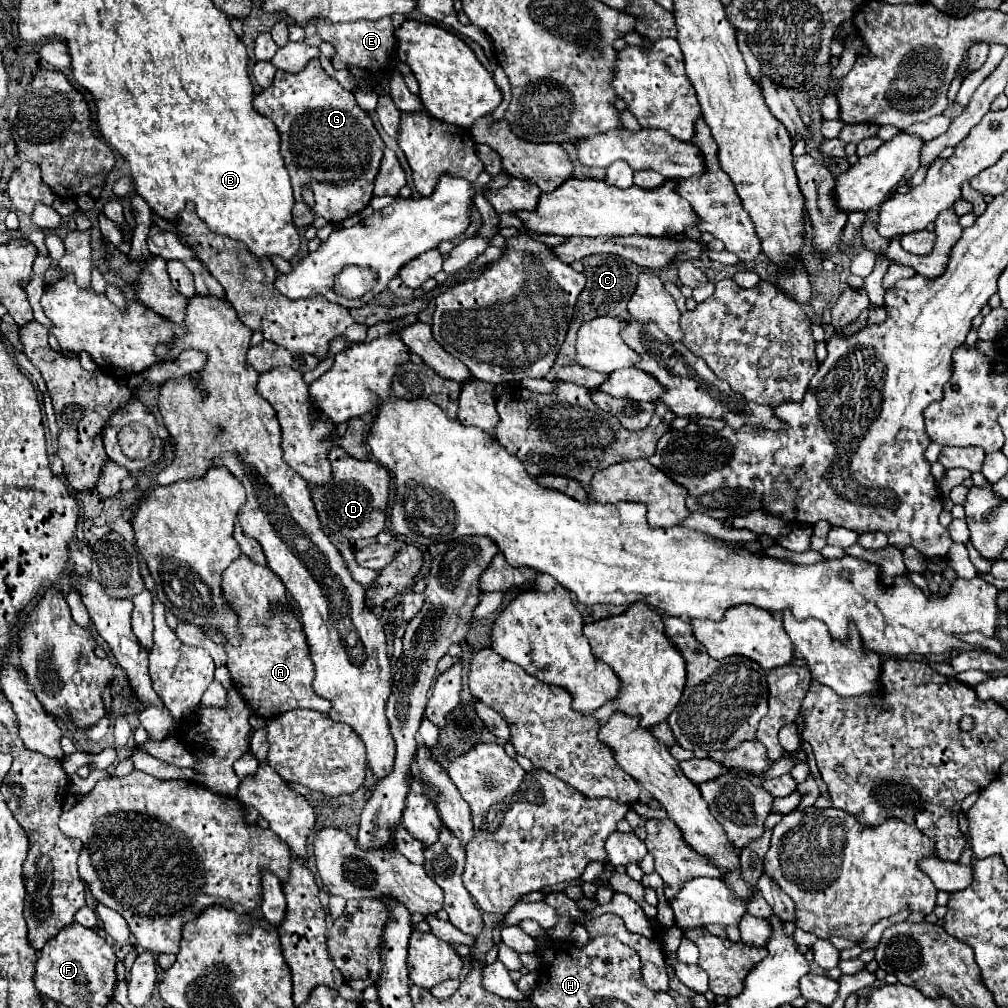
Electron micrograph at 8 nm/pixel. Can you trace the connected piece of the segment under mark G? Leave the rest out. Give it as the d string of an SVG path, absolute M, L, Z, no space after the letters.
M311 59L305 65L305 69L299 73L277 71L273 85L255 97L253 107L257 109L257 113L271 119L281 133L283 159L285 159L287 171L291 175L293 193L295 193L295 205L293 205L293 225L295 227L301 229L301 227L311 225L311 221L313 221L311 209L301 199L303 185L311 185L311 189L315 193L313 213L321 215L329 223L341 223L347 217L351 217L367 207L367 203L373 197L373 177L377 175L385 143L379 137L377 129L373 127L371 117L357 105L353 93L345 91L337 81L333 81L319 65L319 59Z

